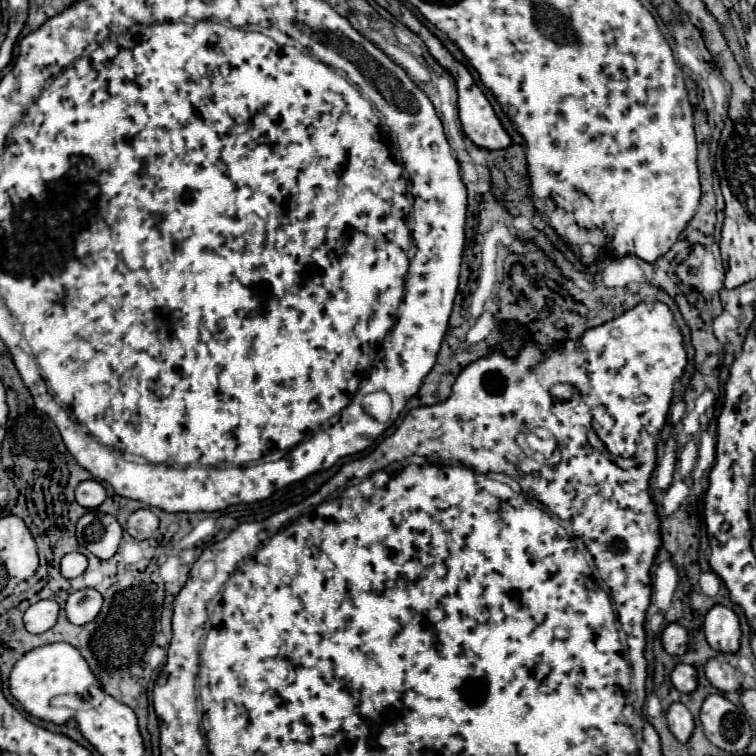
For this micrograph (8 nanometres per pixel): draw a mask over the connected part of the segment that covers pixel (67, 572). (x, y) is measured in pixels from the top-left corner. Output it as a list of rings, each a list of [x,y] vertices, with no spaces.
[[[72,552],[62,558],[62,574],[66,578],[78,578],[86,568],[88,568],[88,560],[80,552]]]

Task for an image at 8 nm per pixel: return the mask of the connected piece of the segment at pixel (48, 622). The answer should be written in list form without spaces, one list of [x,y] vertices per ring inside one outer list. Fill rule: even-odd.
[[[40,600],[32,604],[24,614],[26,630],[32,634],[42,634],[50,630],[58,620],[58,612],[60,612],[60,606],[54,600]]]

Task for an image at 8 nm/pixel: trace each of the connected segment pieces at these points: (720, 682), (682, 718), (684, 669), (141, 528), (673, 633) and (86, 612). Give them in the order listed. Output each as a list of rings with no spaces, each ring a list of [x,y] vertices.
[[[712,658],[706,662],[706,678],[720,692],[738,692],[740,690],[740,672],[724,660]]]
[[[674,702],[668,712],[666,712],[666,720],[668,720],[668,726],[670,726],[670,732],[684,744],[690,740],[692,732],[694,732],[694,718],[690,714],[690,710],[680,704],[680,702]]]
[[[678,664],[672,672],[672,684],[676,686],[676,690],[684,692],[684,694],[692,694],[698,686],[698,678],[696,678],[696,670],[688,664]]]
[[[140,508],[140,510],[130,514],[126,530],[136,540],[148,540],[158,530],[158,526],[160,526],[158,516],[152,510],[148,510],[148,508]]]
[[[668,624],[662,632],[664,650],[672,656],[682,656],[688,650],[688,632],[680,624]]]
[[[84,588],[70,594],[66,602],[66,616],[72,624],[88,624],[98,616],[100,608],[102,608],[102,594],[92,588]]]

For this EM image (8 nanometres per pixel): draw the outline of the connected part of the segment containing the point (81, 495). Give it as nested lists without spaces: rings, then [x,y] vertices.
[[[86,480],[76,488],[76,500],[84,508],[98,508],[106,500],[106,490],[98,480]]]

